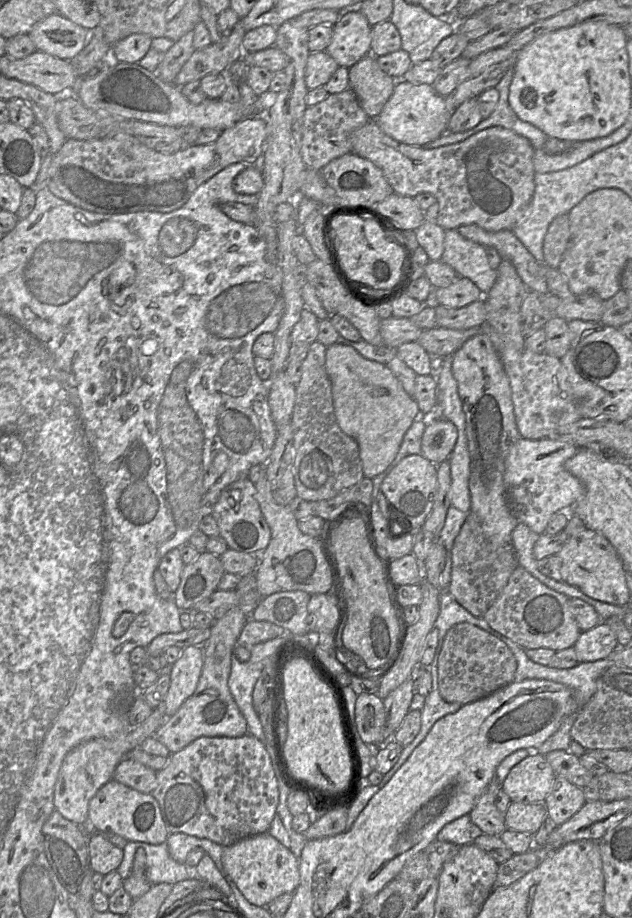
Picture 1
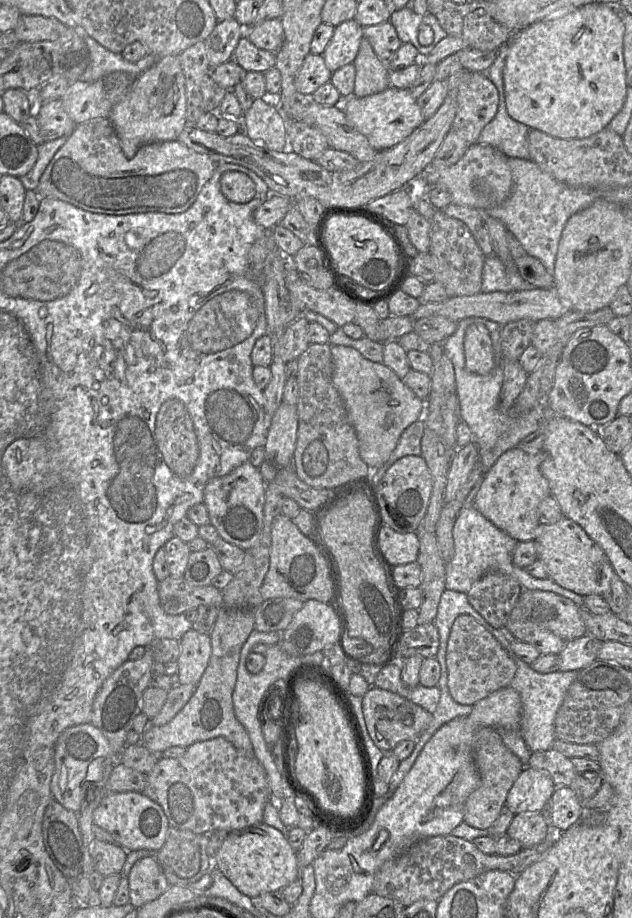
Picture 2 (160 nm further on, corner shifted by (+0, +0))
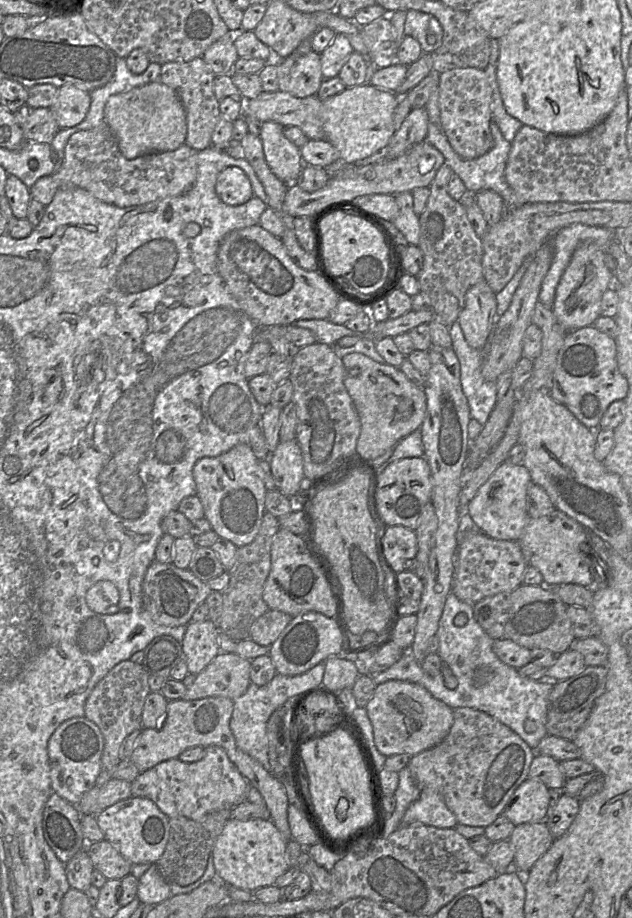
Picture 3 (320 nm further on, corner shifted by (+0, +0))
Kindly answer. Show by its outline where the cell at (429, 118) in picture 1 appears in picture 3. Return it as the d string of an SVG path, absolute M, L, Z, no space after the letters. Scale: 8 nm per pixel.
M370 83L347 87L341 93L322 101L321 122L326 140L338 151L346 165L371 158L384 150L397 131L394 110L397 94Z

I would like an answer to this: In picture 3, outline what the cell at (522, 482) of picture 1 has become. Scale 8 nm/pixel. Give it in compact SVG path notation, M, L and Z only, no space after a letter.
M503 462L478 489L466 506L467 512L481 532L497 540L518 541L529 521L527 489L531 476L524 465Z

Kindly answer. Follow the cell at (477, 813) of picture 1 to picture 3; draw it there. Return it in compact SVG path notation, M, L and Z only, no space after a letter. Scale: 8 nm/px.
M462 707L454 709L453 725L451 726L450 732L447 737L438 745L412 756L408 763L408 767L420 791L422 788L430 788L434 789L439 795L441 795L446 806L455 814L458 824L486 828L487 826L491 825L499 815L503 813L506 805L508 804L515 790L527 778L529 778L528 773L535 754L536 751L532 749L518 734L516 734L506 725L499 722L497 719L493 718L485 712L475 710L472 708Z

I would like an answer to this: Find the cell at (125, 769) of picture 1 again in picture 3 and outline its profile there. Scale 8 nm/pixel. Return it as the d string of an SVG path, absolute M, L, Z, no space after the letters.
M112 777L102 786L93 786L75 806L81 815L97 816L107 807L131 796L131 782Z

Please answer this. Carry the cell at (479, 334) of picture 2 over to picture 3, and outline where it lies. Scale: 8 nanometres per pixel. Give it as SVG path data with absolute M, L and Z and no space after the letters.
M484 279L466 292L457 321L470 347L477 350L484 347L496 309L496 293Z

